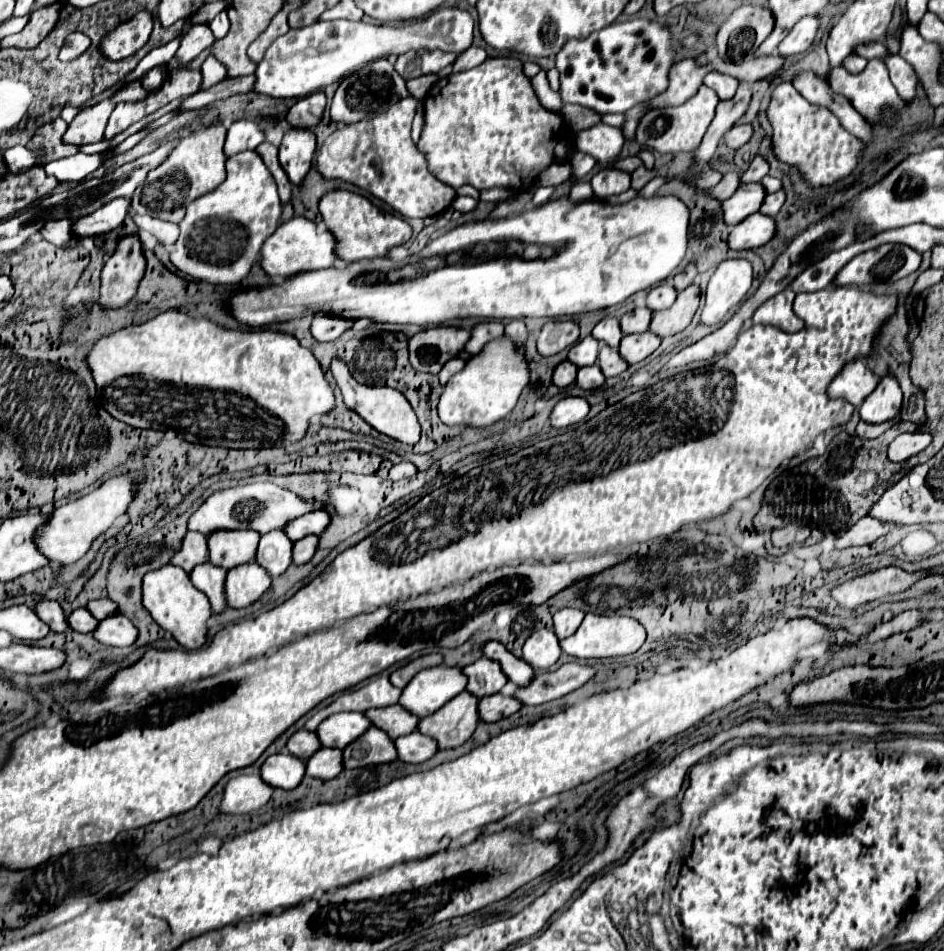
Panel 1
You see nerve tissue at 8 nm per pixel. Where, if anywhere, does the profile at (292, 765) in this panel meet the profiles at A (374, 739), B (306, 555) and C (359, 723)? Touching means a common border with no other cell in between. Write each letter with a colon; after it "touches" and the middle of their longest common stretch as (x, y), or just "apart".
A: apart
B: apart
C: apart

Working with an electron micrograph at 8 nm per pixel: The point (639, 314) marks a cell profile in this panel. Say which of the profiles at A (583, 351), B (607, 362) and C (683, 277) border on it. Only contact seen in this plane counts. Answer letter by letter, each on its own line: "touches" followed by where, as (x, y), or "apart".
A: apart
B: apart
C: apart

